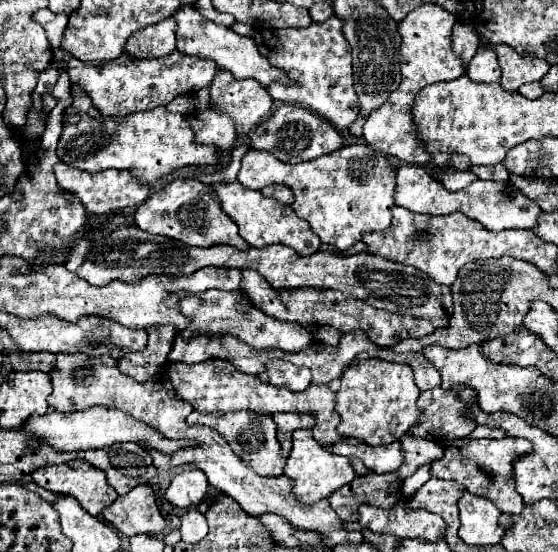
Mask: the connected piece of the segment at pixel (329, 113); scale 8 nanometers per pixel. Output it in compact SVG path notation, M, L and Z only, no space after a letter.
M336 16L328 18L322 24L310 24L308 28L288 28L288 30L256 30L254 42L258 50L268 56L268 60L286 70L298 86L284 86L284 84L270 84L268 92L274 100L282 102L300 102L306 104L310 110L318 112L322 118L330 120L340 132L348 132L350 124L356 122L360 104L354 92L352 71L352 55L348 42L342 36L342 20Z

